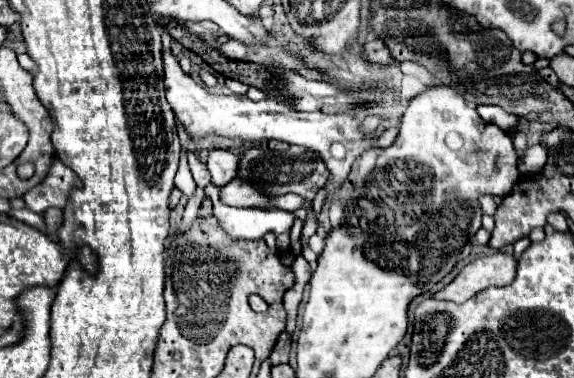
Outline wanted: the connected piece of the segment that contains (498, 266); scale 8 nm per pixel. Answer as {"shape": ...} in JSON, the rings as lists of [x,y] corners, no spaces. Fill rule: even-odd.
{"shape":[[[494,252],[468,262],[460,274],[440,292],[434,294],[438,300],[466,302],[476,292],[488,286],[506,286],[516,276],[516,260],[512,254]]]}

